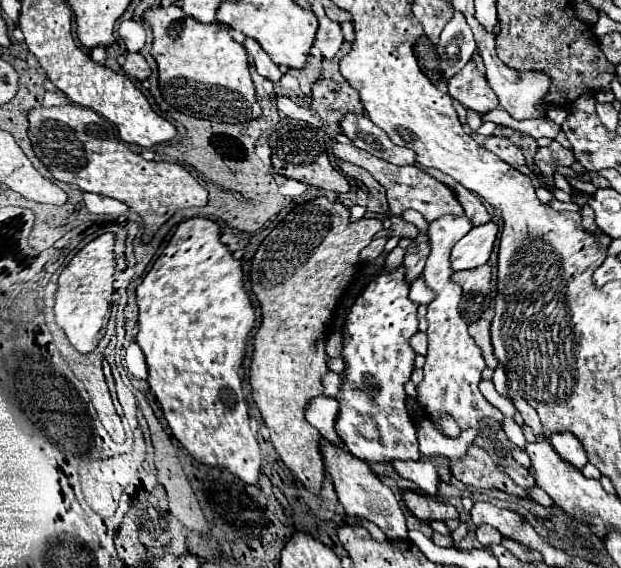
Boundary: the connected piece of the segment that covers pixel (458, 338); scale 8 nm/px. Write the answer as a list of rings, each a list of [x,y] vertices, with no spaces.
[[[443,215],[429,223],[427,235],[429,235],[429,243],[431,243],[431,255],[427,257],[423,277],[425,277],[425,283],[429,285],[429,289],[433,289],[437,293],[437,297],[433,303],[429,303],[429,309],[427,309],[429,351],[427,351],[427,363],[423,367],[425,379],[417,387],[417,391],[419,391],[417,401],[427,411],[429,419],[435,425],[437,425],[437,419],[441,413],[451,413],[461,429],[477,427],[481,433],[487,433],[485,437],[491,445],[497,445],[497,439],[495,439],[497,431],[481,429],[479,421],[483,417],[493,417],[501,423],[503,415],[479,391],[481,371],[485,369],[483,353],[475,345],[473,337],[467,333],[467,323],[459,315],[457,305],[461,299],[461,287],[449,279],[453,273],[453,269],[449,265],[449,253],[451,253],[453,245],[471,231],[471,227],[473,227],[473,223],[465,215]]]

